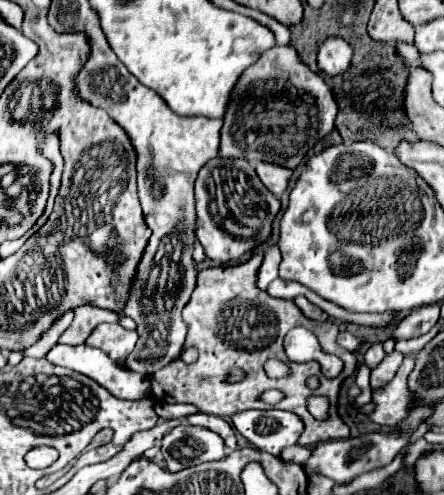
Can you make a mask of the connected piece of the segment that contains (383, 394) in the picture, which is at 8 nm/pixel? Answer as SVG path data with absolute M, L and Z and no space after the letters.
M405 358L401 368L397 370L395 378L373 392L373 402L377 404L375 412L367 418L371 422L383 424L383 426L399 426L403 418L407 418L407 410L411 410L411 390L407 390L407 378L411 374L411 366L415 366L413 358Z

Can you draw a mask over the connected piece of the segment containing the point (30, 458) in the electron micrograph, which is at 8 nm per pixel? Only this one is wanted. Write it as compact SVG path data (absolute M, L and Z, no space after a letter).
M35 446L33 450L29 450L27 452L27 456L25 456L25 462L27 462L27 466L32 469L44 469L55 460L59 458L59 452L55 450L55 448L49 448L49 446Z

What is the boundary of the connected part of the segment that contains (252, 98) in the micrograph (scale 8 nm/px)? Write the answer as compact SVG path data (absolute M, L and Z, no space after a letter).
M275 46L239 78L225 114L219 154L297 168L305 154L335 128L335 116L337 102L325 80L299 58L293 46Z

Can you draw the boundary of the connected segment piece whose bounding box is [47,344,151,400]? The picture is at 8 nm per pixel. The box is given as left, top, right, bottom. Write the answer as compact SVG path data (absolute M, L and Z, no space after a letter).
M57 344L49 354L47 354L47 360L55 366L63 366L63 368L69 368L69 370L75 370L89 378L93 378L95 382L99 382L103 388L107 388L113 396L117 398L127 398L127 400L139 400L143 396L149 394L149 378L135 372L135 370L129 370L125 366L121 366L119 362L111 360L105 352L97 350L97 348L91 348L87 344L79 344L79 346L67 346L67 344Z

